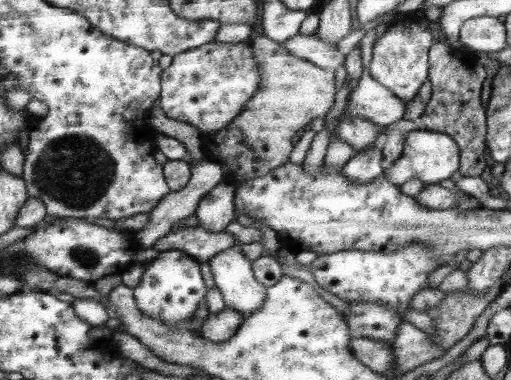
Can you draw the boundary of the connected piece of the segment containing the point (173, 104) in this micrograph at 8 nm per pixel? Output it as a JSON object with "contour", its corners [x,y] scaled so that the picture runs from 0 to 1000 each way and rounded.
{"contour":[[[411,108],[335,150],[335,166],[317,182],[317,237],[307,258],[321,305],[364,321],[399,358],[442,337],[505,234],[507,176],[489,116]]]}

